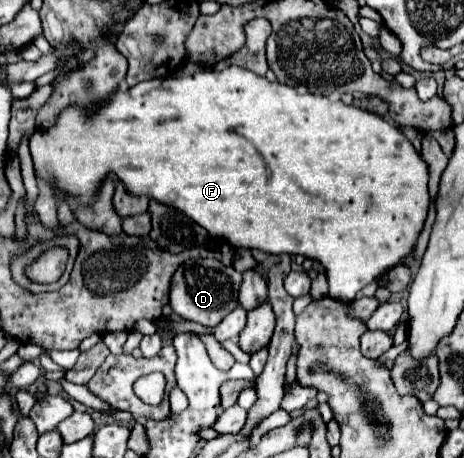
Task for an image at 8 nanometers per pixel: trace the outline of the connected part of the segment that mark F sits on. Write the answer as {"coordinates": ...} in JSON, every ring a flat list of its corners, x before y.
{"coordinates":[[228,66,220,72,216,70,204,70,196,72,194,76,186,78,158,78,158,80,148,80,132,86,128,92,114,92,114,96,100,108,98,114,86,116,86,110,82,108,66,108,58,116,58,122,54,124,52,130,46,132,34,132,30,138,30,154,34,160,36,174,44,180,48,180,56,190,68,192,70,196,78,198,82,204,90,204,96,196,98,186,102,180,110,174,118,180,124,182,126,190,130,194,140,194,154,198,162,204,174,206,176,210,184,212,188,218,192,218,196,224,200,224,212,238,222,238,230,246,236,248,258,248,268,254,290,254,290,256,304,256,310,260,316,260,324,266,326,276,328,276,328,296,340,302,352,302,356,294,376,282,386,270,392,270,398,266,406,256,412,254,414,244,424,228,430,204,434,198,428,192,428,164,420,156,420,152,412,146,412,142,404,136,404,132,392,124,388,124,382,116,346,106,338,98,338,92,333,92,328,96,313,96,308,92,299,94,296,88,290,88,286,84,278,82,268,82,266,78,238,66]]}

